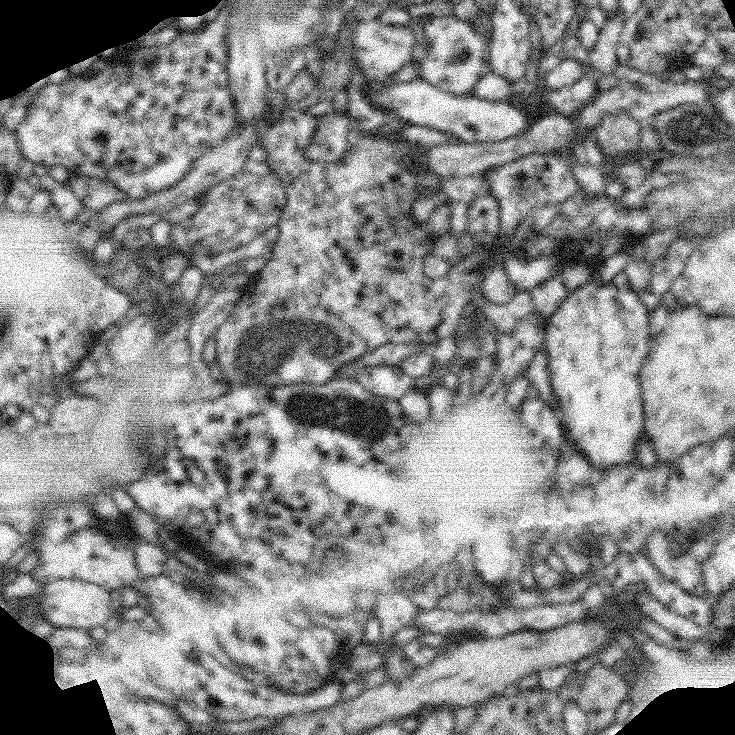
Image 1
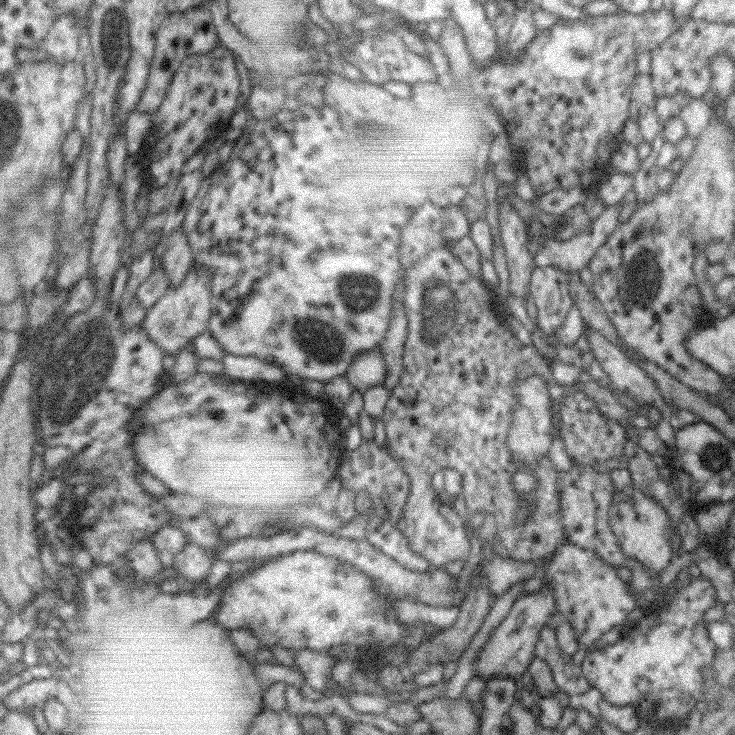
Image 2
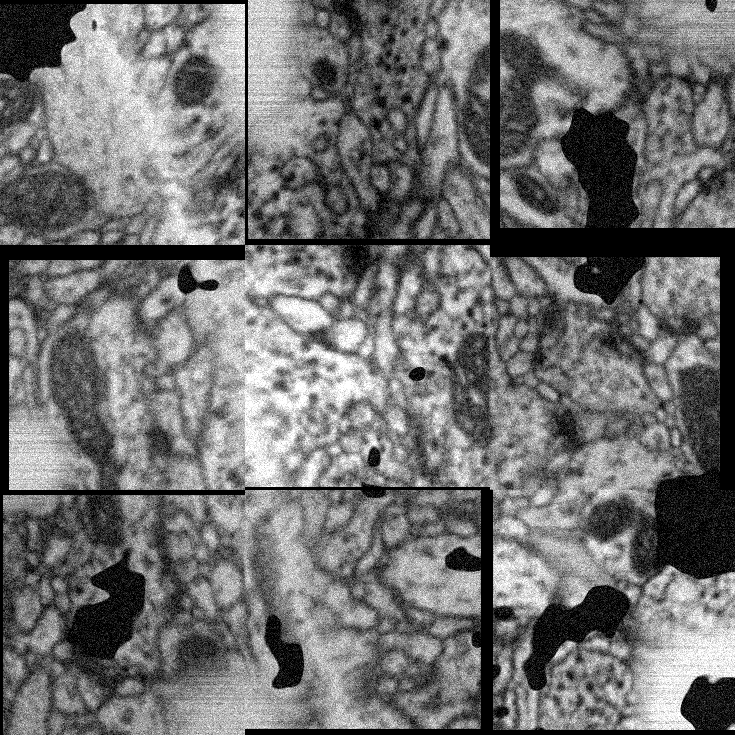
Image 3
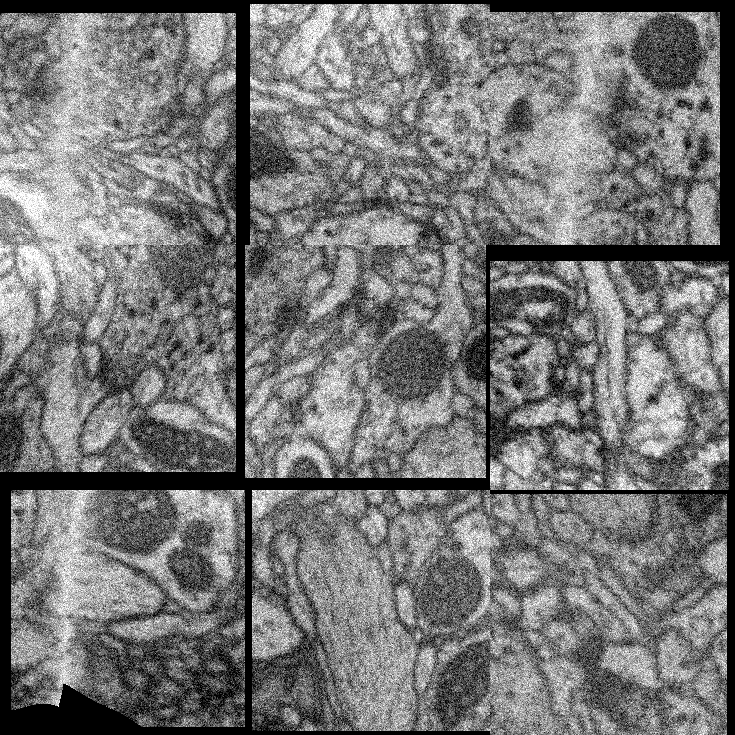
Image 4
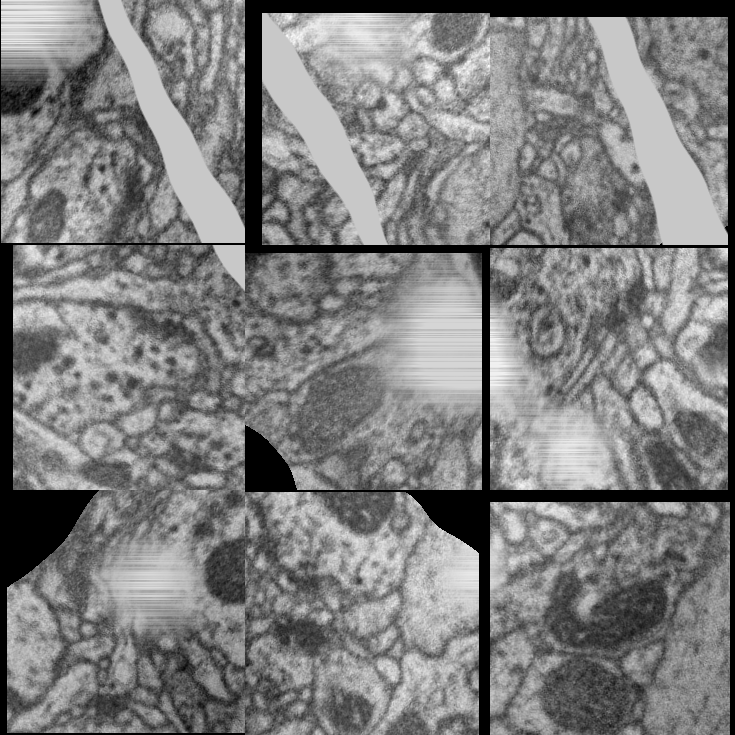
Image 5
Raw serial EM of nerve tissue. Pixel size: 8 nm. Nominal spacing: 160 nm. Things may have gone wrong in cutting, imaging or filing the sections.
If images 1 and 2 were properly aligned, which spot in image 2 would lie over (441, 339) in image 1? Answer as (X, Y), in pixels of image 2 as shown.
(386, 458)

